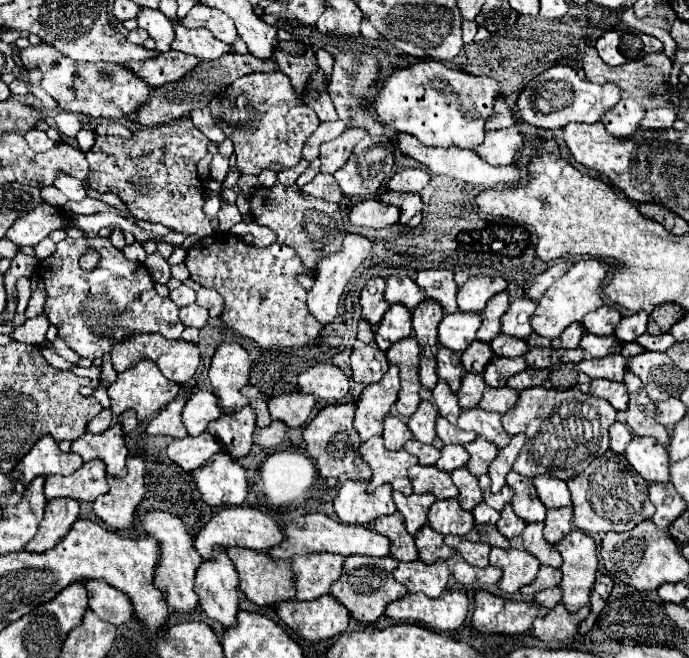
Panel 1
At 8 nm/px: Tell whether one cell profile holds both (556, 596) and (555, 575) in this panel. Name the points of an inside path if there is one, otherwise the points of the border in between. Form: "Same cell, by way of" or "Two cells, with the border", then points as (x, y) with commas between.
Two cells, with the border (531, 599), (533, 595), (536, 595), (538, 592), (541, 592), (542, 590), (559, 587)

